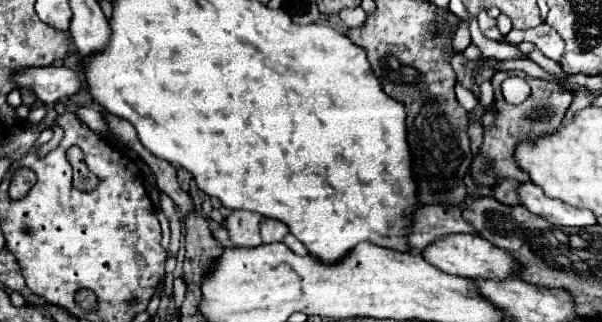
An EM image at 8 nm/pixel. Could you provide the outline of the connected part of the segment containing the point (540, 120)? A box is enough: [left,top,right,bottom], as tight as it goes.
[471,70,573,186]

